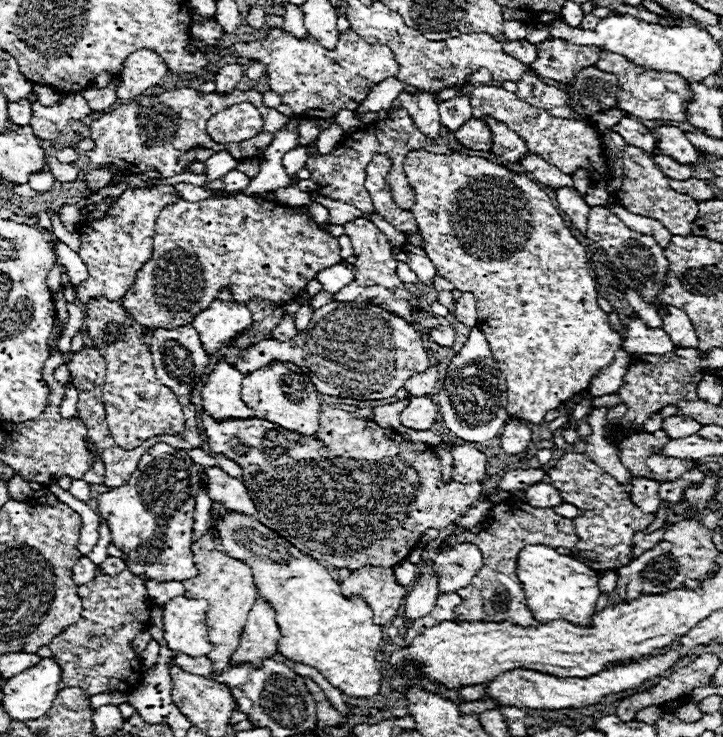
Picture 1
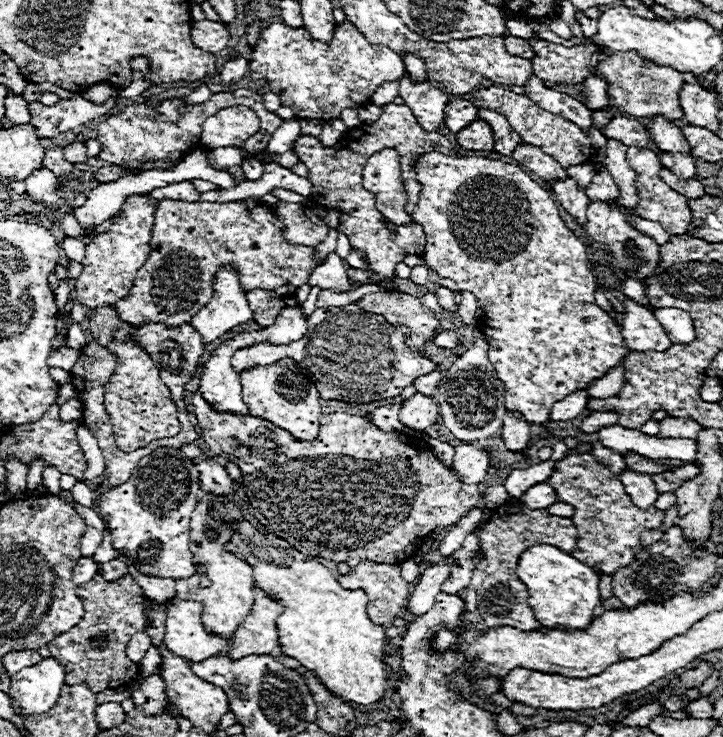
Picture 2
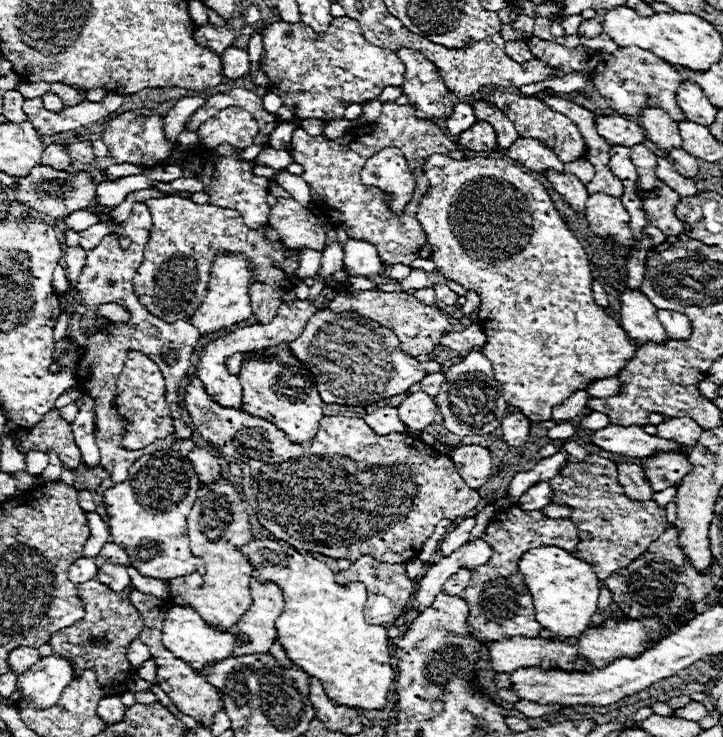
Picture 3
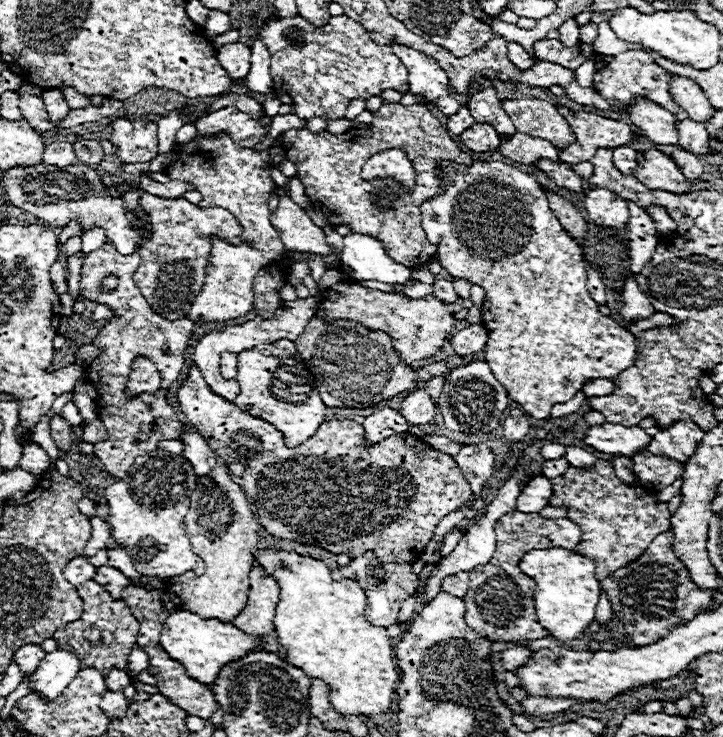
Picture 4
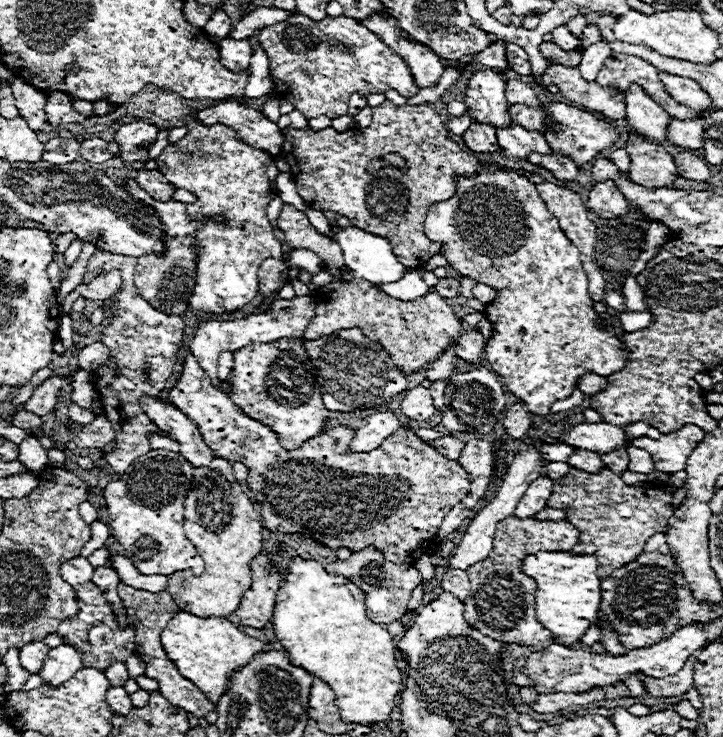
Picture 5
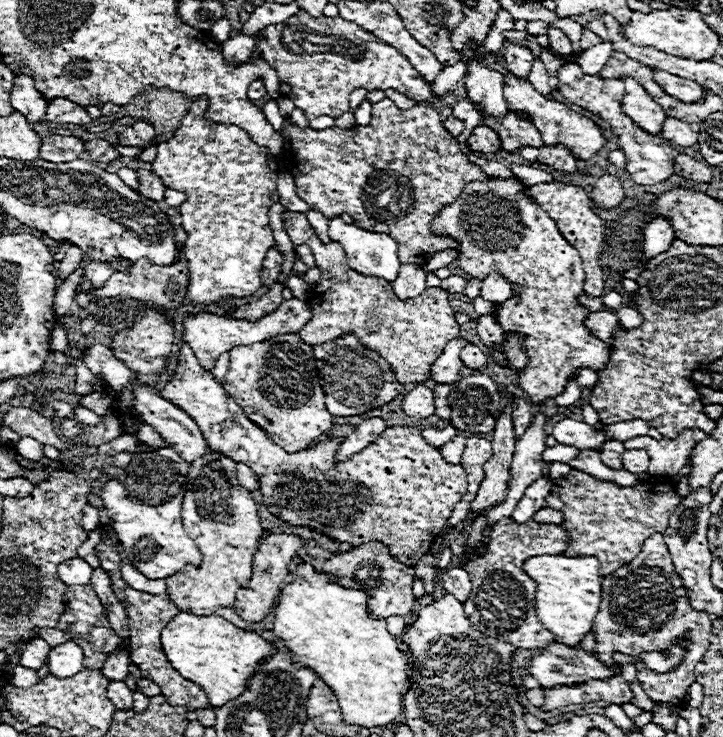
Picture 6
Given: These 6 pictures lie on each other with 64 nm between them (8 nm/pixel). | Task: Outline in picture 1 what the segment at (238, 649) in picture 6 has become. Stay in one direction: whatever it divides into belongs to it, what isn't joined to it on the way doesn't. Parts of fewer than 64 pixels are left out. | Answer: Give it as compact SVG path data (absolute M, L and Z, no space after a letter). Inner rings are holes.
M176 596L164 604L164 642L172 652L182 652L192 658L208 656L208 652L214 648L214 644L208 640L206 624L204 624L204 608L208 608L206 600L194 600Z

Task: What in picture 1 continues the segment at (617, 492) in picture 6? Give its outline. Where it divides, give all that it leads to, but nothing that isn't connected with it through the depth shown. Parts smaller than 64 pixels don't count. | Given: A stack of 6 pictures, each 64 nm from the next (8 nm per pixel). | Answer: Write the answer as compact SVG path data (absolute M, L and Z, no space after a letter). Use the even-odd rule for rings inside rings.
M562 454L558 460L548 466L548 482L560 492L562 502L568 502L578 508L578 516L574 518L578 546L576 554L584 564L596 568L596 572L616 570L632 560L632 538L636 532L646 530L654 520L656 514L644 514L632 500L626 488L604 472L596 462L586 458L584 454Z

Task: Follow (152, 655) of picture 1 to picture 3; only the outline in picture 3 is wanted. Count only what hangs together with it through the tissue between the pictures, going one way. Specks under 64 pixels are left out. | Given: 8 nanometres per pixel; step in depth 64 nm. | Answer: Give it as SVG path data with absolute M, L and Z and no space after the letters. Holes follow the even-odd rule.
M150 658L148 662L144 662L140 668L138 668L138 676L146 682L156 682L156 664L154 664L154 658Z

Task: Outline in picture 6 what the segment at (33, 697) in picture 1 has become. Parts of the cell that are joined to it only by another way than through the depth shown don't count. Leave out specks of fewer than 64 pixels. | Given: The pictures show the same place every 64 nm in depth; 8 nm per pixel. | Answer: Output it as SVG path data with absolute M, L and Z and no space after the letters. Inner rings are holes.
M68 640L50 650L50 654L48 654L50 674L54 674L58 678L70 678L84 668L82 658L84 658L82 648L74 640Z

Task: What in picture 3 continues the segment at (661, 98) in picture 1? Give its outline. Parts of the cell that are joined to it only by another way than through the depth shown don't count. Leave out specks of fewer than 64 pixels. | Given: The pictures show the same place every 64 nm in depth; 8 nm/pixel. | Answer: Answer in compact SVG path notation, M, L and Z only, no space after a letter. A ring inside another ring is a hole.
M628 46L616 54L608 54L606 60L598 62L598 66L592 72L594 90L620 114L638 116L644 106L656 106L680 122L686 116L674 100L674 88L678 82L680 74L672 66L668 68L668 64L656 58L652 52L636 46Z

